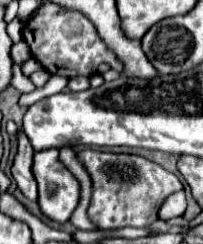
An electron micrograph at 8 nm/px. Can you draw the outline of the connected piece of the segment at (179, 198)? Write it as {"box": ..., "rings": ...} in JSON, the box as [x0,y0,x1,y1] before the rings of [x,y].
{"box":[159,190,185,220],"rings":[[[181,190],[181,192],[171,194],[171,196],[163,202],[163,206],[161,206],[161,210],[159,210],[159,218],[161,218],[161,220],[169,220],[169,218],[175,218],[175,216],[183,216],[183,208],[185,208],[185,194],[183,194],[183,190]]]}

